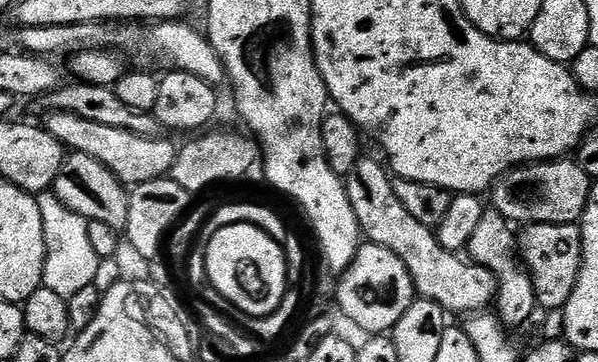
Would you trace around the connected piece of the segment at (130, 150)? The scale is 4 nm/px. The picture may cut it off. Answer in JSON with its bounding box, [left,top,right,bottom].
[43,111,178,187]

